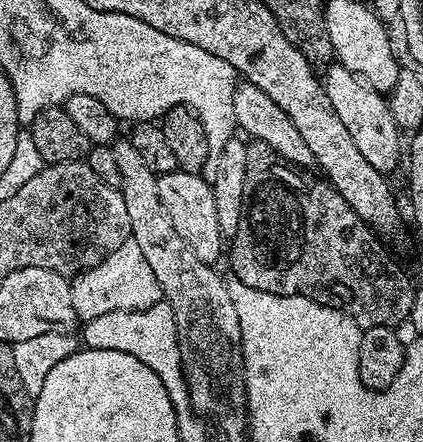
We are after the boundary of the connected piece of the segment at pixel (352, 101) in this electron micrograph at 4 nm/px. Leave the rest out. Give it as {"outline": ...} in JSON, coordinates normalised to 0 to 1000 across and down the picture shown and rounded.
{"outline":[[[801,143],[780,145],[771,161],[764,170],[764,190],[773,219],[799,253],[811,287],[827,299],[839,333],[849,333],[858,360],[868,360],[877,378],[887,378],[898,391],[922,394],[922,385],[953,364],[953,301],[939,290],[924,260],[913,213],[887,206],[887,197],[877,197],[856,174],[842,174]]]}

